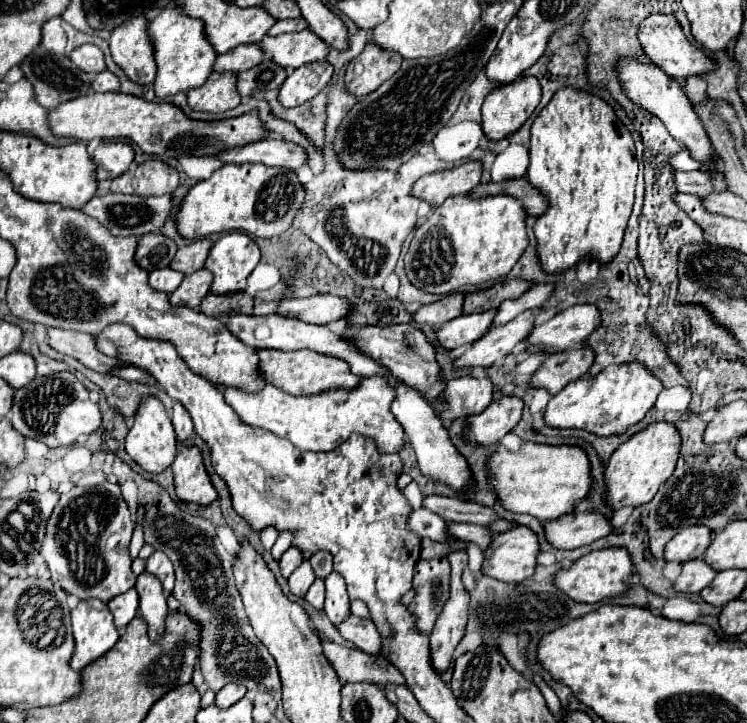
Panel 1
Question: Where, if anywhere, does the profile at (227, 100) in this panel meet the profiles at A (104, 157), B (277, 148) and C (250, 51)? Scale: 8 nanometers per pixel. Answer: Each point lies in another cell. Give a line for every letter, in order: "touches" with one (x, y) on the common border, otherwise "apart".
A: apart
B: apart
C: touches (226, 70)

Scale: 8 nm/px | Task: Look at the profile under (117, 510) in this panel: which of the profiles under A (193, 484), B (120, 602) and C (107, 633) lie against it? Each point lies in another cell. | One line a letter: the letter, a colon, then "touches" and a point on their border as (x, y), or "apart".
A: apart
B: touches (120, 594)
C: touches (97, 598)

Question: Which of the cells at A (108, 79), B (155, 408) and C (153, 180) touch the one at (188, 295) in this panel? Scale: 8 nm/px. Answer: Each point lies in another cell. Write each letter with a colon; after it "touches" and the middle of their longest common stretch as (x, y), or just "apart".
A: apart
B: apart
C: apart

